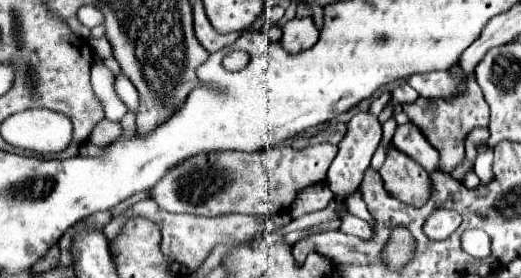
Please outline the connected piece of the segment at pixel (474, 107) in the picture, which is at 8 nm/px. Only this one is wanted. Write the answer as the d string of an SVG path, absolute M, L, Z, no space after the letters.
M469 76L465 92L459 92L449 98L423 98L419 97L411 104L403 104L403 111L409 120L421 128L425 138L431 142L433 148L441 154L441 170L451 174L465 158L465 136L473 128L487 128L489 126L489 106L483 98L481 88L475 82L475 76Z

